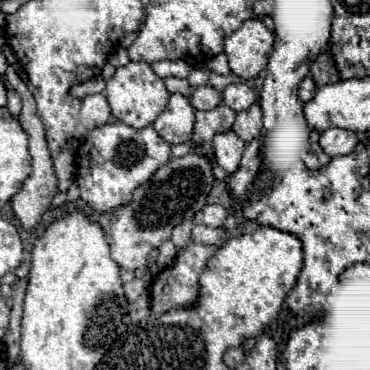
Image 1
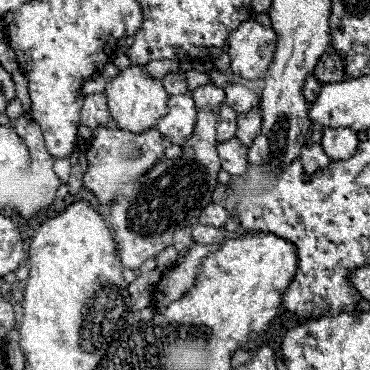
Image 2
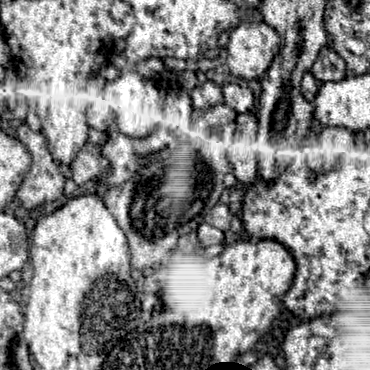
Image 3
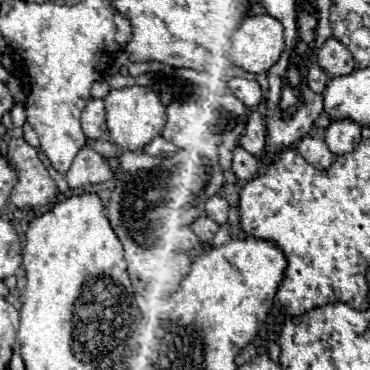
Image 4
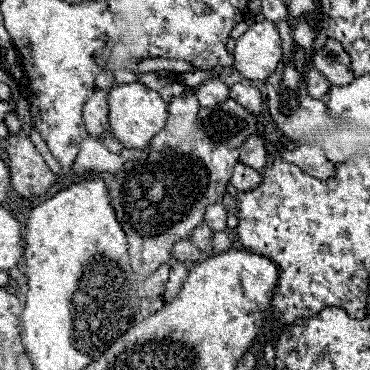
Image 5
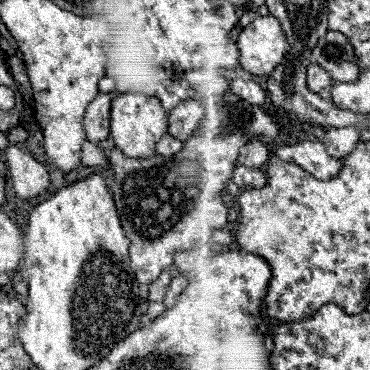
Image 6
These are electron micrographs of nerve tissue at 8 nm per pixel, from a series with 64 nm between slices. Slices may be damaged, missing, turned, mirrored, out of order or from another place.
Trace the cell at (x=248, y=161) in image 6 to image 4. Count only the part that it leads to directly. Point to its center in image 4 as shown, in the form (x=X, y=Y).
(x=254, y=139)

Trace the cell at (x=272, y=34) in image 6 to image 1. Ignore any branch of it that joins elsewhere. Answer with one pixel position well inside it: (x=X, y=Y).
(x=248, y=49)

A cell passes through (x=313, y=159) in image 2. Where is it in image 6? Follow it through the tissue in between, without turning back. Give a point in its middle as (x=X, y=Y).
(x=312, y=156)

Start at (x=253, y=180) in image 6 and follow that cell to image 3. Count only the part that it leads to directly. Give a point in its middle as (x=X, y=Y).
(x=245, y=164)

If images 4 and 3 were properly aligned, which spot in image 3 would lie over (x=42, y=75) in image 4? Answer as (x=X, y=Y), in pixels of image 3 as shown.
(x=40, y=68)

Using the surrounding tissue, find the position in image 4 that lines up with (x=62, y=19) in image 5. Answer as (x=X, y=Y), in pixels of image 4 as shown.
(x=60, y=26)

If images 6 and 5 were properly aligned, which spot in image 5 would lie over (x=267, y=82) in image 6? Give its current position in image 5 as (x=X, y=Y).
(x=267, y=87)

